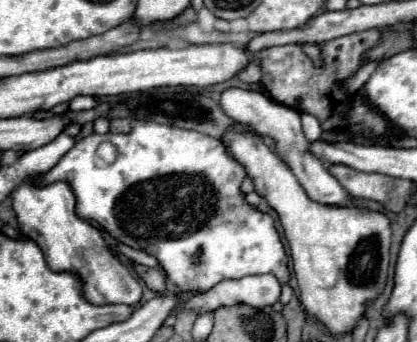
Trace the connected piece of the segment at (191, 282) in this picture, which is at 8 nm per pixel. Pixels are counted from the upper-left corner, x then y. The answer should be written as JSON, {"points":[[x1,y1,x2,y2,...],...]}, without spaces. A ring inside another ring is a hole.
{"points":[[135,121,127,135,93,133,79,139,51,171,41,175,41,183,67,181,77,195,79,217,87,221,93,219,117,241,153,255,167,273,167,279,183,293,209,291,221,281,263,273,271,273,281,285,287,285,291,271,287,267,287,253,281,235,277,233,275,219,245,201,245,193,241,191,245,177,245,167,225,151,221,141,189,129,153,125,153,121],[103,141,111,141,117,147,119,155,113,163,105,163,97,155,97,147]]}

